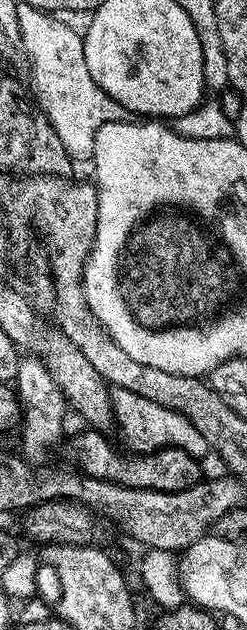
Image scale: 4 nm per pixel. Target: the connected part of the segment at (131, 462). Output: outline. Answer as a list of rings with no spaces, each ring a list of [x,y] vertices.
[[[99,430],[79,432],[67,444],[67,456],[82,475],[109,480],[126,488],[148,488],[154,492],[189,490],[204,479],[201,460],[181,448],[163,448],[146,454],[131,454],[126,460]]]

